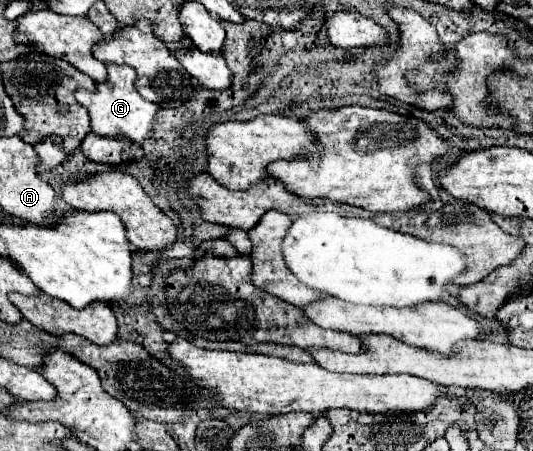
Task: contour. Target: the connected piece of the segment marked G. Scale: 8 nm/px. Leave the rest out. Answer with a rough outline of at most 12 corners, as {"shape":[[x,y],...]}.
{"shape":[[107,65],[97,91],[77,91],[91,131],[143,145],[159,107],[133,67]]}

